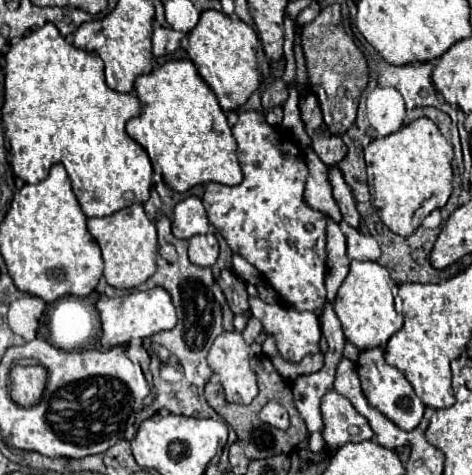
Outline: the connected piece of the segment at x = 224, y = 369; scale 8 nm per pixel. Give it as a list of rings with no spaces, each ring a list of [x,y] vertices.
[[[220,333],[208,353],[208,365],[220,377],[228,402],[248,405],[258,395],[256,373],[248,359],[248,345],[240,333]]]

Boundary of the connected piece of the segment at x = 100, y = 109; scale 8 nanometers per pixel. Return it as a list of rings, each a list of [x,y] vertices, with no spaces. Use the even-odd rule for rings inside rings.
[[[52,23],[12,43],[4,67],[4,135],[10,141],[12,171],[24,183],[40,183],[54,163],[62,163],[86,217],[106,217],[132,203],[146,203],[152,188],[148,153],[126,133],[126,123],[140,115],[140,101],[132,93],[118,93],[104,81],[104,63],[96,53],[70,45]]]

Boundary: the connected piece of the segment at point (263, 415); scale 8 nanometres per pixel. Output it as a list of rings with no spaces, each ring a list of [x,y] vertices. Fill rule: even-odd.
[[[268,401],[262,411],[258,413],[260,421],[266,425],[272,425],[276,429],[286,429],[288,427],[288,413],[282,405],[278,405],[276,401]]]

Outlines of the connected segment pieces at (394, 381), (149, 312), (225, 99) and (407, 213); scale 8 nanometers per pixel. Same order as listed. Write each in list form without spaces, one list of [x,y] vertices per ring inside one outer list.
[[[366,349],[360,353],[358,361],[356,361],[356,371],[362,383],[362,391],[370,403],[370,407],[378,409],[384,417],[388,417],[392,423],[396,423],[400,429],[404,431],[412,431],[414,427],[418,427],[422,415],[424,415],[424,403],[422,399],[414,393],[412,385],[408,383],[408,379],[392,365],[388,365],[384,361],[384,349]]]
[[[154,287],[148,291],[132,291],[122,297],[102,297],[96,303],[102,321],[102,339],[104,347],[126,345],[130,339],[144,339],[154,333],[174,329],[176,325],[176,309],[172,305],[170,295],[162,287]]]
[[[204,11],[198,25],[188,33],[188,55],[196,65],[202,79],[216,93],[218,103],[224,111],[242,107],[248,97],[260,87],[258,63],[256,63],[256,31],[240,21],[236,15],[224,15],[220,11]]]
[[[420,117],[400,131],[374,139],[366,149],[372,203],[382,223],[396,235],[412,235],[434,209],[446,205],[452,193],[454,151],[428,117]]]

